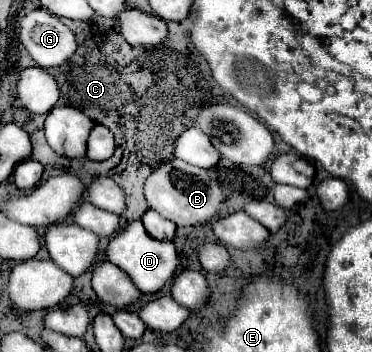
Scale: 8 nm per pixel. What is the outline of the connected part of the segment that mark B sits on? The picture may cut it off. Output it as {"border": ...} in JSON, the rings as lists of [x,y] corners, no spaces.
{"border":[[[173,159],[161,165],[145,179],[145,197],[151,209],[155,209],[165,219],[171,219],[179,227],[207,223],[221,211],[221,205],[225,201],[225,193],[205,169],[189,165],[181,159]]]}

